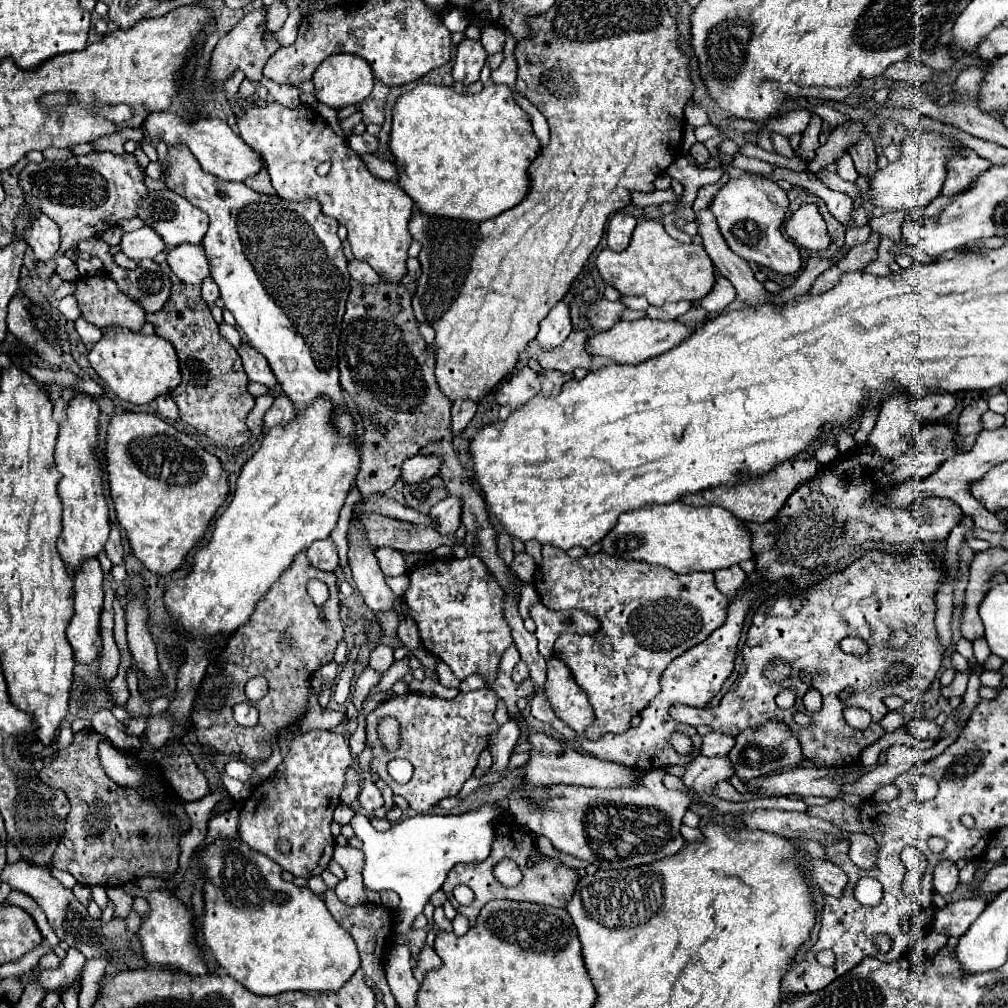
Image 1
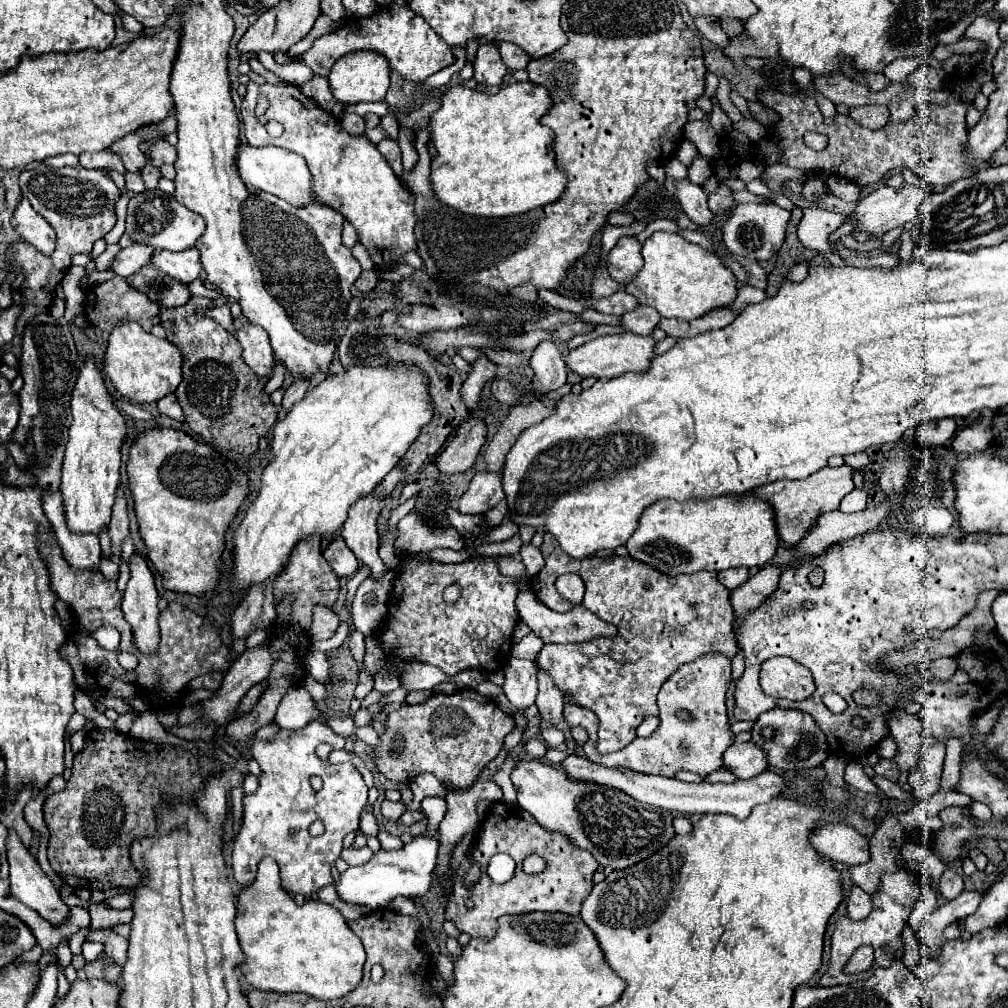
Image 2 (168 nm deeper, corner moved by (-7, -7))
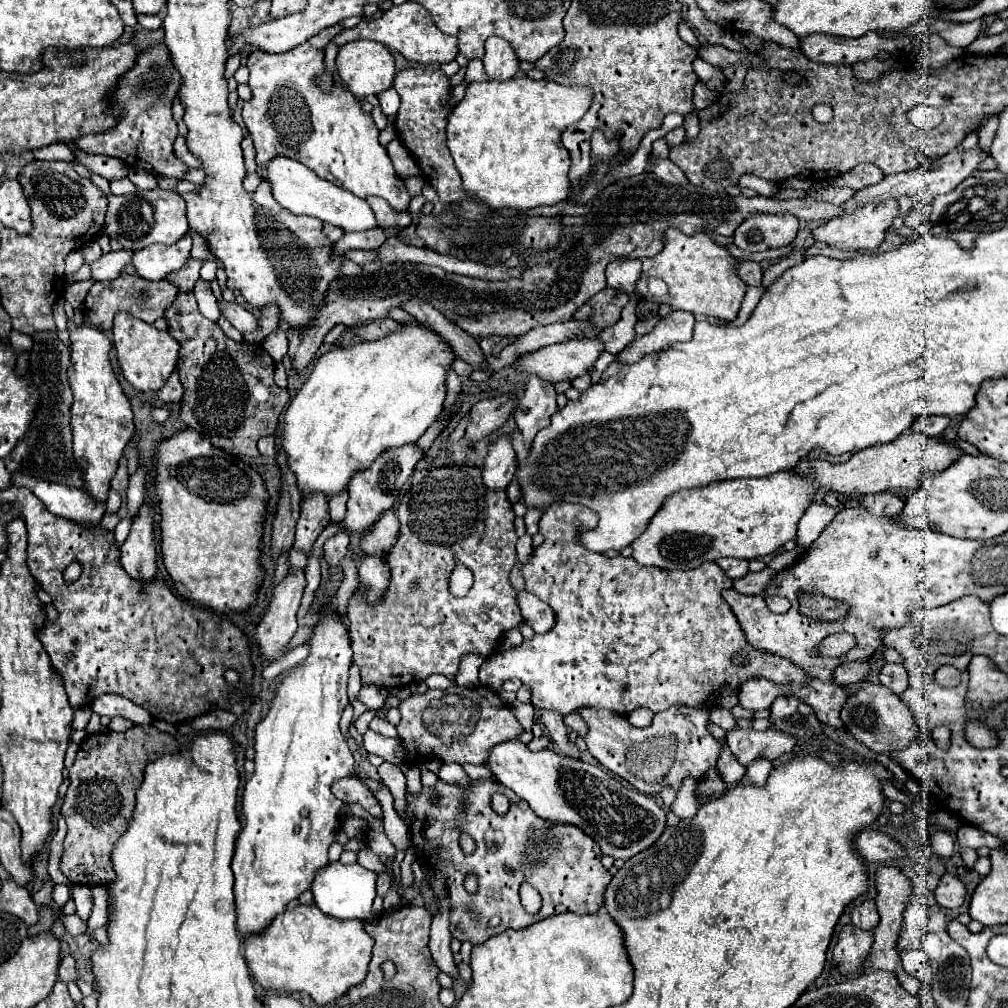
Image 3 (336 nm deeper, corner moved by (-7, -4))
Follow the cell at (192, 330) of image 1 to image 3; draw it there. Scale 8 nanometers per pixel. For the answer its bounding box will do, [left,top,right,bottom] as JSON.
[166,293,290,457]

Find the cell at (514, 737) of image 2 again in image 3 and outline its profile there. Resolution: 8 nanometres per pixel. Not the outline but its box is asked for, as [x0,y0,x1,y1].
[512,701,534,731]

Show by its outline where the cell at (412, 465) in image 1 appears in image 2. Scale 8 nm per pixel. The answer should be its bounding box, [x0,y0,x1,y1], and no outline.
[436,418,488,474]

